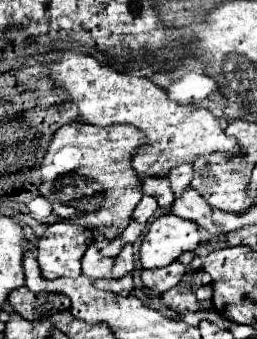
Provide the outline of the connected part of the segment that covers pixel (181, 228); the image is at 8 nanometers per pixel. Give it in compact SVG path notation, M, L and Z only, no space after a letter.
M164 214L150 224L140 246L140 262L144 268L164 268L178 260L182 252L196 250L202 242L198 226L174 214Z

